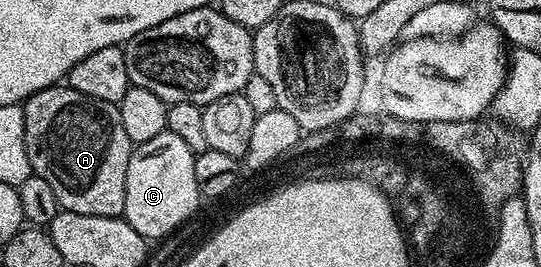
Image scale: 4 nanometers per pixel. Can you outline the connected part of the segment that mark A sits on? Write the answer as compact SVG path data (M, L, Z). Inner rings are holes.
M56 85L33 93L22 109L32 172L49 181L60 208L93 217L120 218L125 209L125 177L133 145L125 125L121 125L118 106Z

